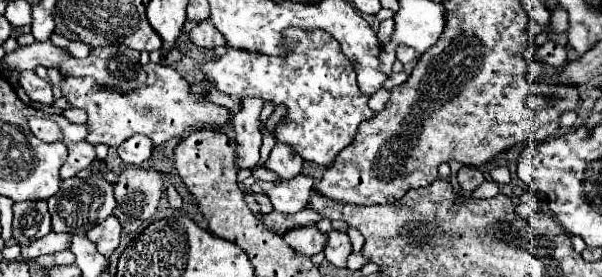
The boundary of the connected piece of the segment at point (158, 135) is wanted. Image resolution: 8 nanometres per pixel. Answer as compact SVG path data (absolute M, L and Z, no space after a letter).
M148 63L144 65L144 71L148 73L148 81L144 83L144 87L132 93L120 93L118 89L100 87L96 85L96 81L92 81L92 77L64 79L62 95L70 101L72 107L84 109L88 113L88 143L118 147L128 137L144 133L154 141L154 145L160 145L176 135L182 135L186 127L204 127L208 123L222 125L228 121L226 107L192 99L188 91L188 81L182 79L172 67L162 63Z

